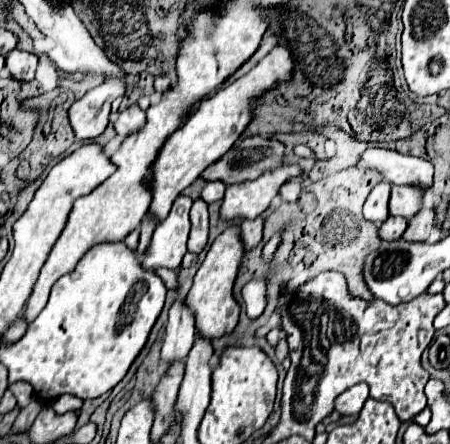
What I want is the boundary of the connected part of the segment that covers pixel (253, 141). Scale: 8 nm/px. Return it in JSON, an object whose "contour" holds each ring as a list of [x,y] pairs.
{"contour":[[[252,135],[240,145],[232,147],[224,157],[214,161],[202,177],[208,181],[224,181],[226,185],[242,183],[246,179],[256,179],[266,171],[282,165],[286,155],[286,145],[272,137]]]}

